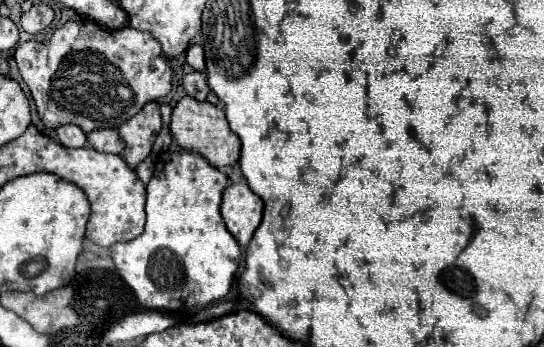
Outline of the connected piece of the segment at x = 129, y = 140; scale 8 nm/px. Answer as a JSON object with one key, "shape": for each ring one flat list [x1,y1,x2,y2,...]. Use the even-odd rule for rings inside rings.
{"shape":[[146,102,138,114,128,118,118,128,120,138,124,140,124,150,120,152,120,158,130,168,136,168,140,162,144,162,152,150,152,144,162,128,162,118,158,108,160,104]]}

